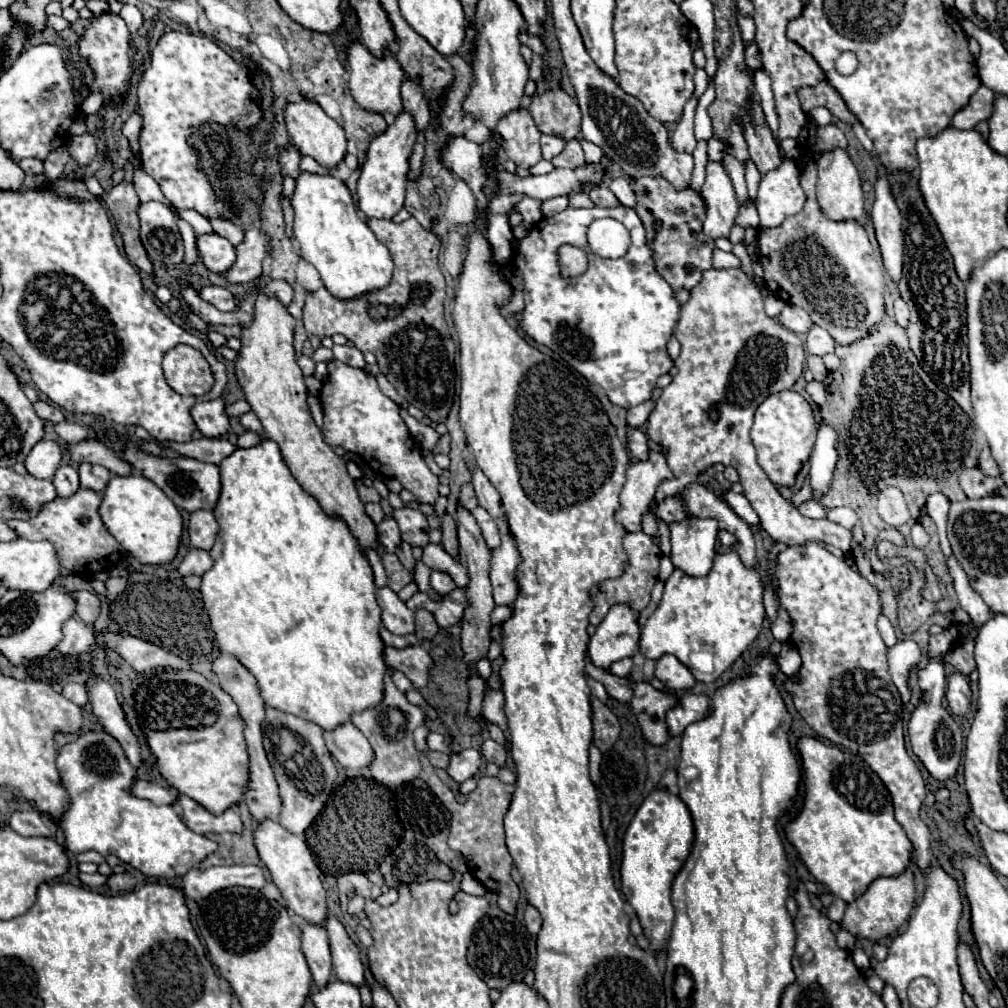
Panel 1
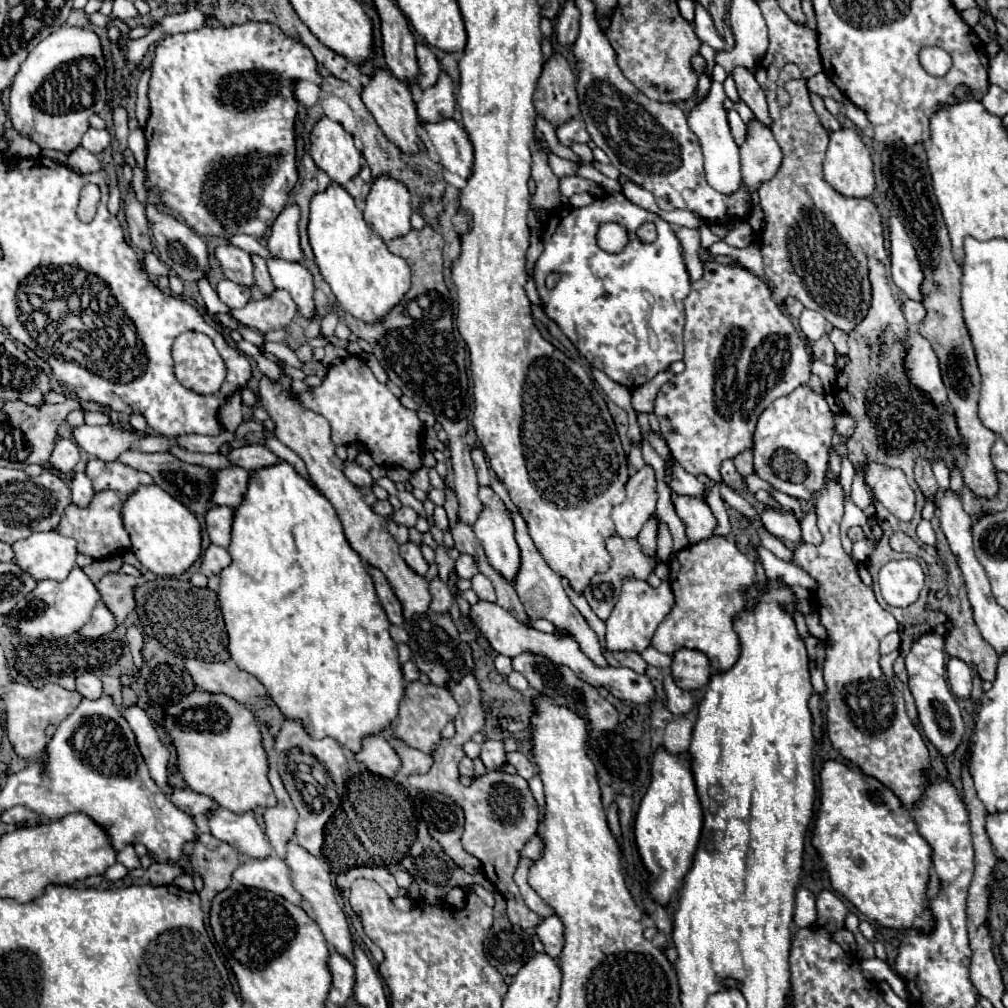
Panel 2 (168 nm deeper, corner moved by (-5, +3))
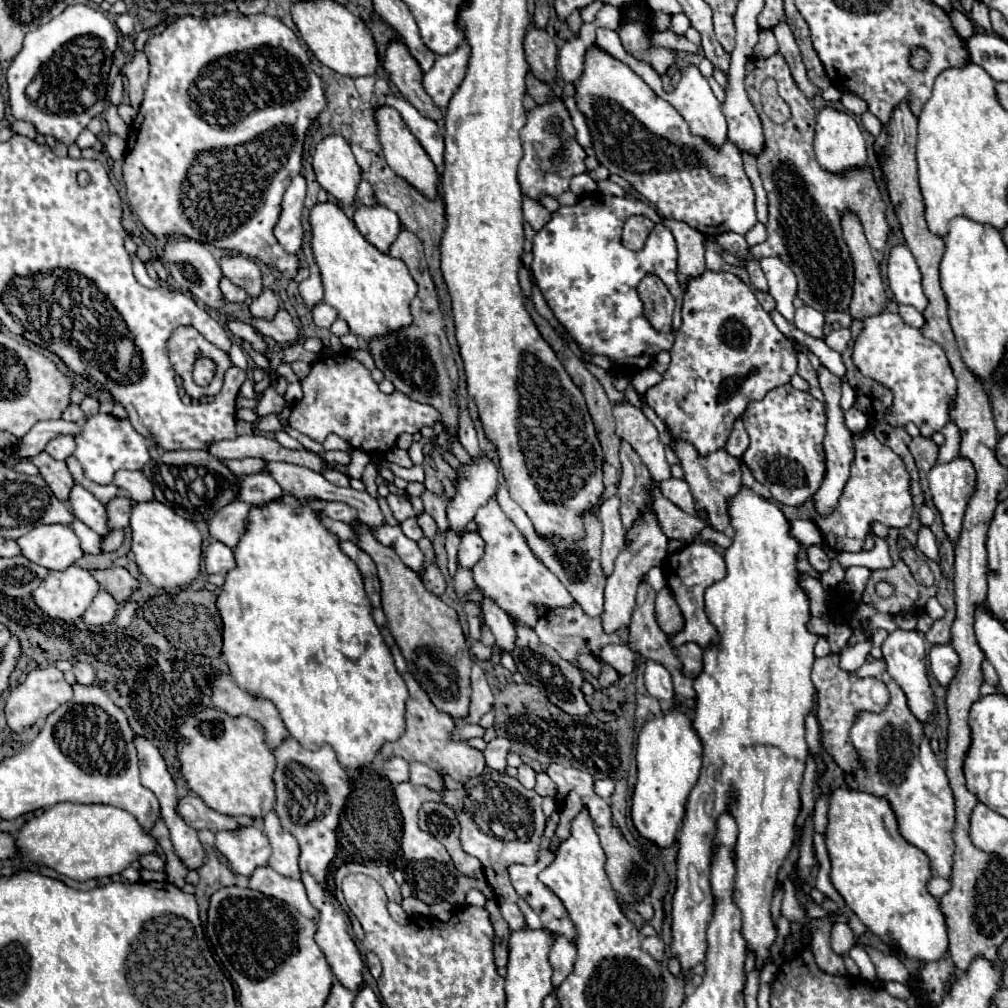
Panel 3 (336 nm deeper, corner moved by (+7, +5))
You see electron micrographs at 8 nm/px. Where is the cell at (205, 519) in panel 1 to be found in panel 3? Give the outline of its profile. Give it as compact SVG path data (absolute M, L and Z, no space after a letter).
M232 501L226 507L222 507L210 521L208 531L216 541L222 541L228 547L236 547L240 539L240 531L244 529L244 521L248 515L248 509L252 505L242 501Z

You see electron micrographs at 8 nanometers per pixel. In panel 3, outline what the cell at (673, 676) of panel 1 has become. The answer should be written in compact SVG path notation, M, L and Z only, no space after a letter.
M684 643L676 649L676 655L682 663L682 673L686 677L696 677L702 671L702 649L696 643Z

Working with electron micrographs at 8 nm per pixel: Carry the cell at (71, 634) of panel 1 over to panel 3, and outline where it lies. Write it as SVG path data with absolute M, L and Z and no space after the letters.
M100 591L94 597L94 601L88 607L88 611L82 615L82 619L84 619L86 625L104 625L104 623L112 623L114 621L116 611L118 611L118 605L112 599L112 595L108 595L106 591Z

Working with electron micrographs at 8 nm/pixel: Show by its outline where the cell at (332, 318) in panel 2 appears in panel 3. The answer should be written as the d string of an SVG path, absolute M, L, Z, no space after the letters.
M316 271L308 279L304 279L300 283L300 295L302 295L302 299L304 299L308 309L312 309L318 303L322 303L322 297L324 297L322 295L322 281L320 281L320 275Z

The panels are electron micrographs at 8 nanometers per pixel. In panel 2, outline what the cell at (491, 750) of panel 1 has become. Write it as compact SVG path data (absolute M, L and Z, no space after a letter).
M518 751L508 753L508 763L512 763L512 765L516 767L518 775L520 775L520 777L524 777L526 781L528 781L528 779L532 779L532 777L536 775L536 767L530 763L530 759L528 759L526 755L518 753Z

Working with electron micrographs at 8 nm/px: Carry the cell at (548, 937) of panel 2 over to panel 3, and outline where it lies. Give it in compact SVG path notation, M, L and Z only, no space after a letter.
M550 933L554 943L552 943L552 949L550 949L550 965L554 969L554 975L552 975L552 983L554 987L558 987L566 975L572 973L572 963L576 959L576 947L572 945L572 941L560 933Z

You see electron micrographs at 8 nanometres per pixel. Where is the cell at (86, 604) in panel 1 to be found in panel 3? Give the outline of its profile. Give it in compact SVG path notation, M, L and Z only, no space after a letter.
M112 565L108 569L94 569L90 573L100 583L100 589L110 593L118 605L124 605L132 591L138 587L136 579L124 567Z

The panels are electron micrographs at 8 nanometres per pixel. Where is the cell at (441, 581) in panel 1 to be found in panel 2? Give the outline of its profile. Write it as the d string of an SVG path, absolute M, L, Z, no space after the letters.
M460 555L456 559L456 575L460 579L472 579L476 573L478 573L478 565L476 565L476 559L472 555Z

